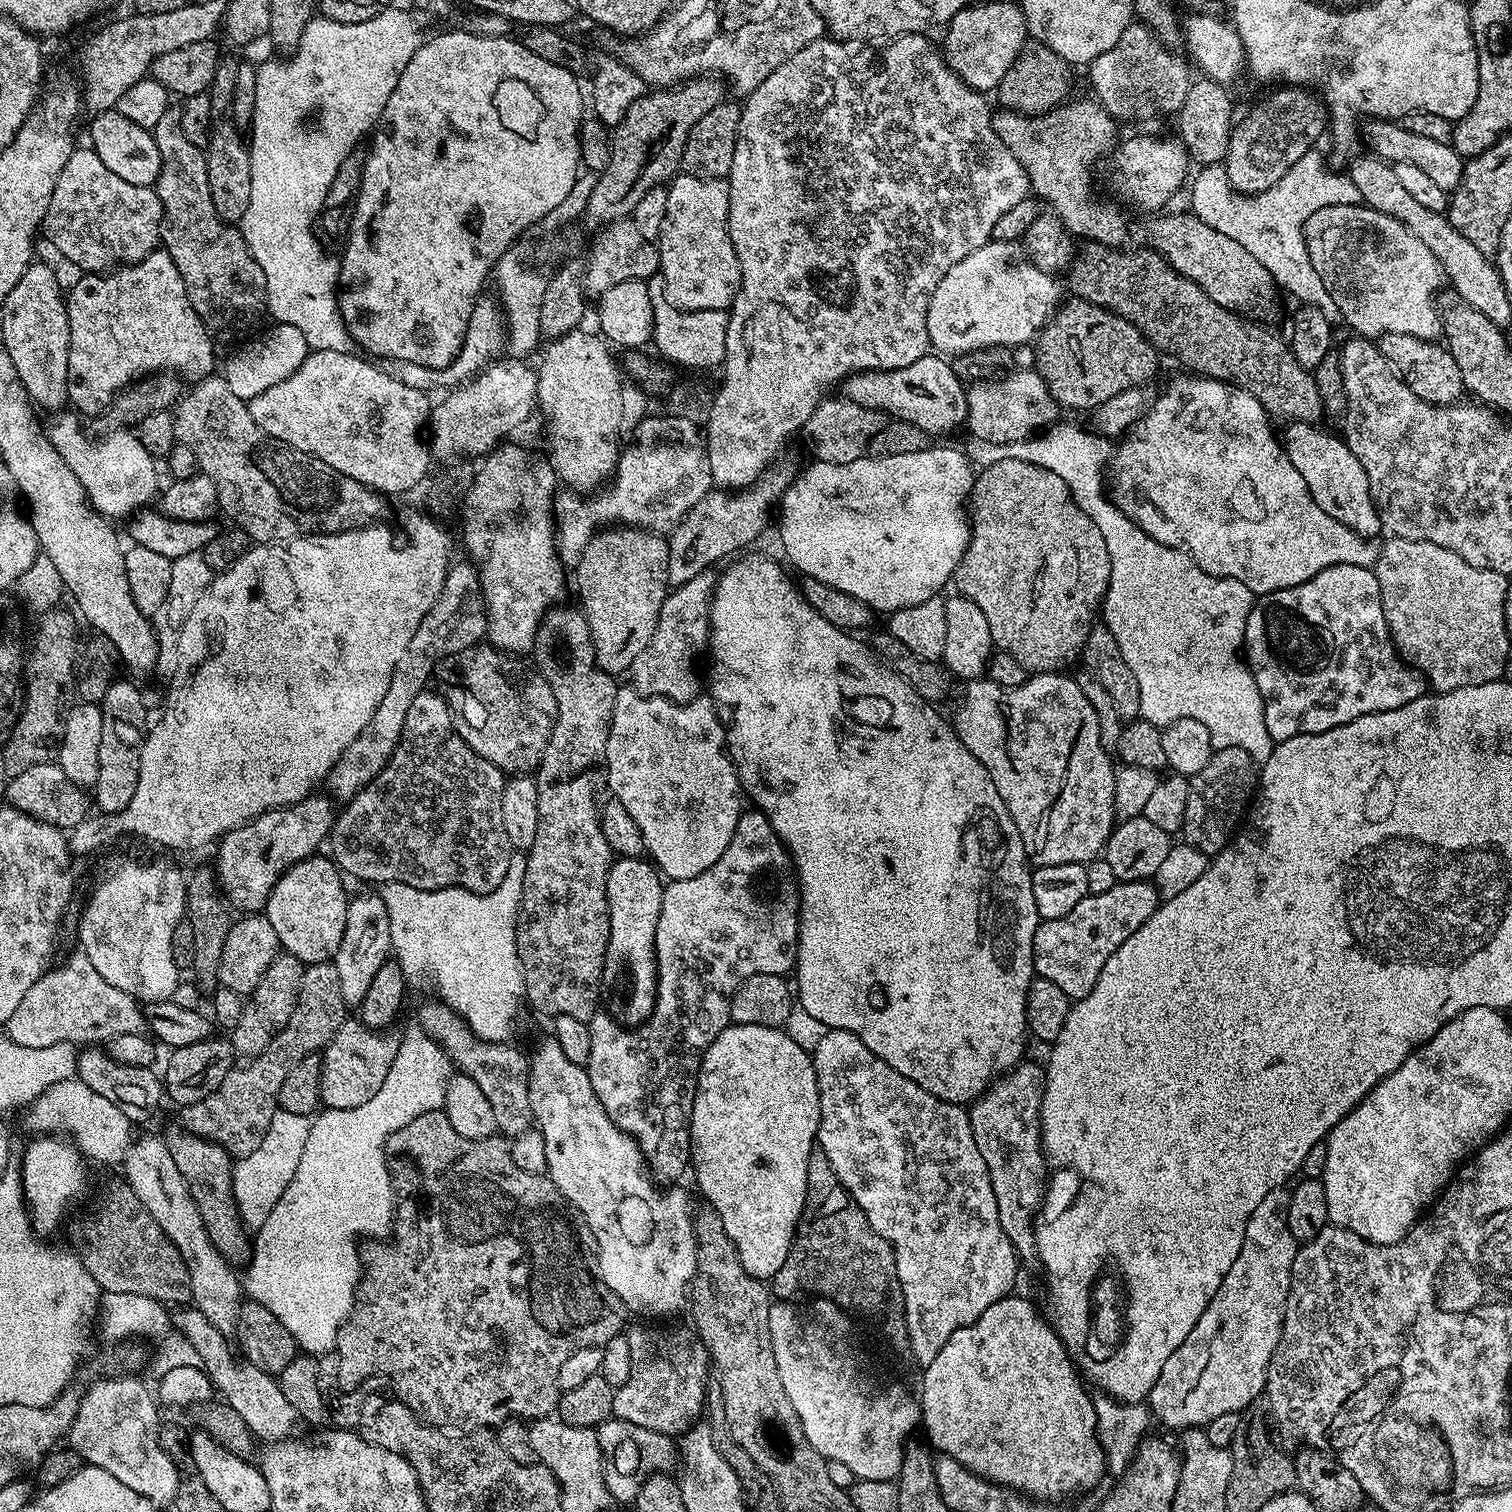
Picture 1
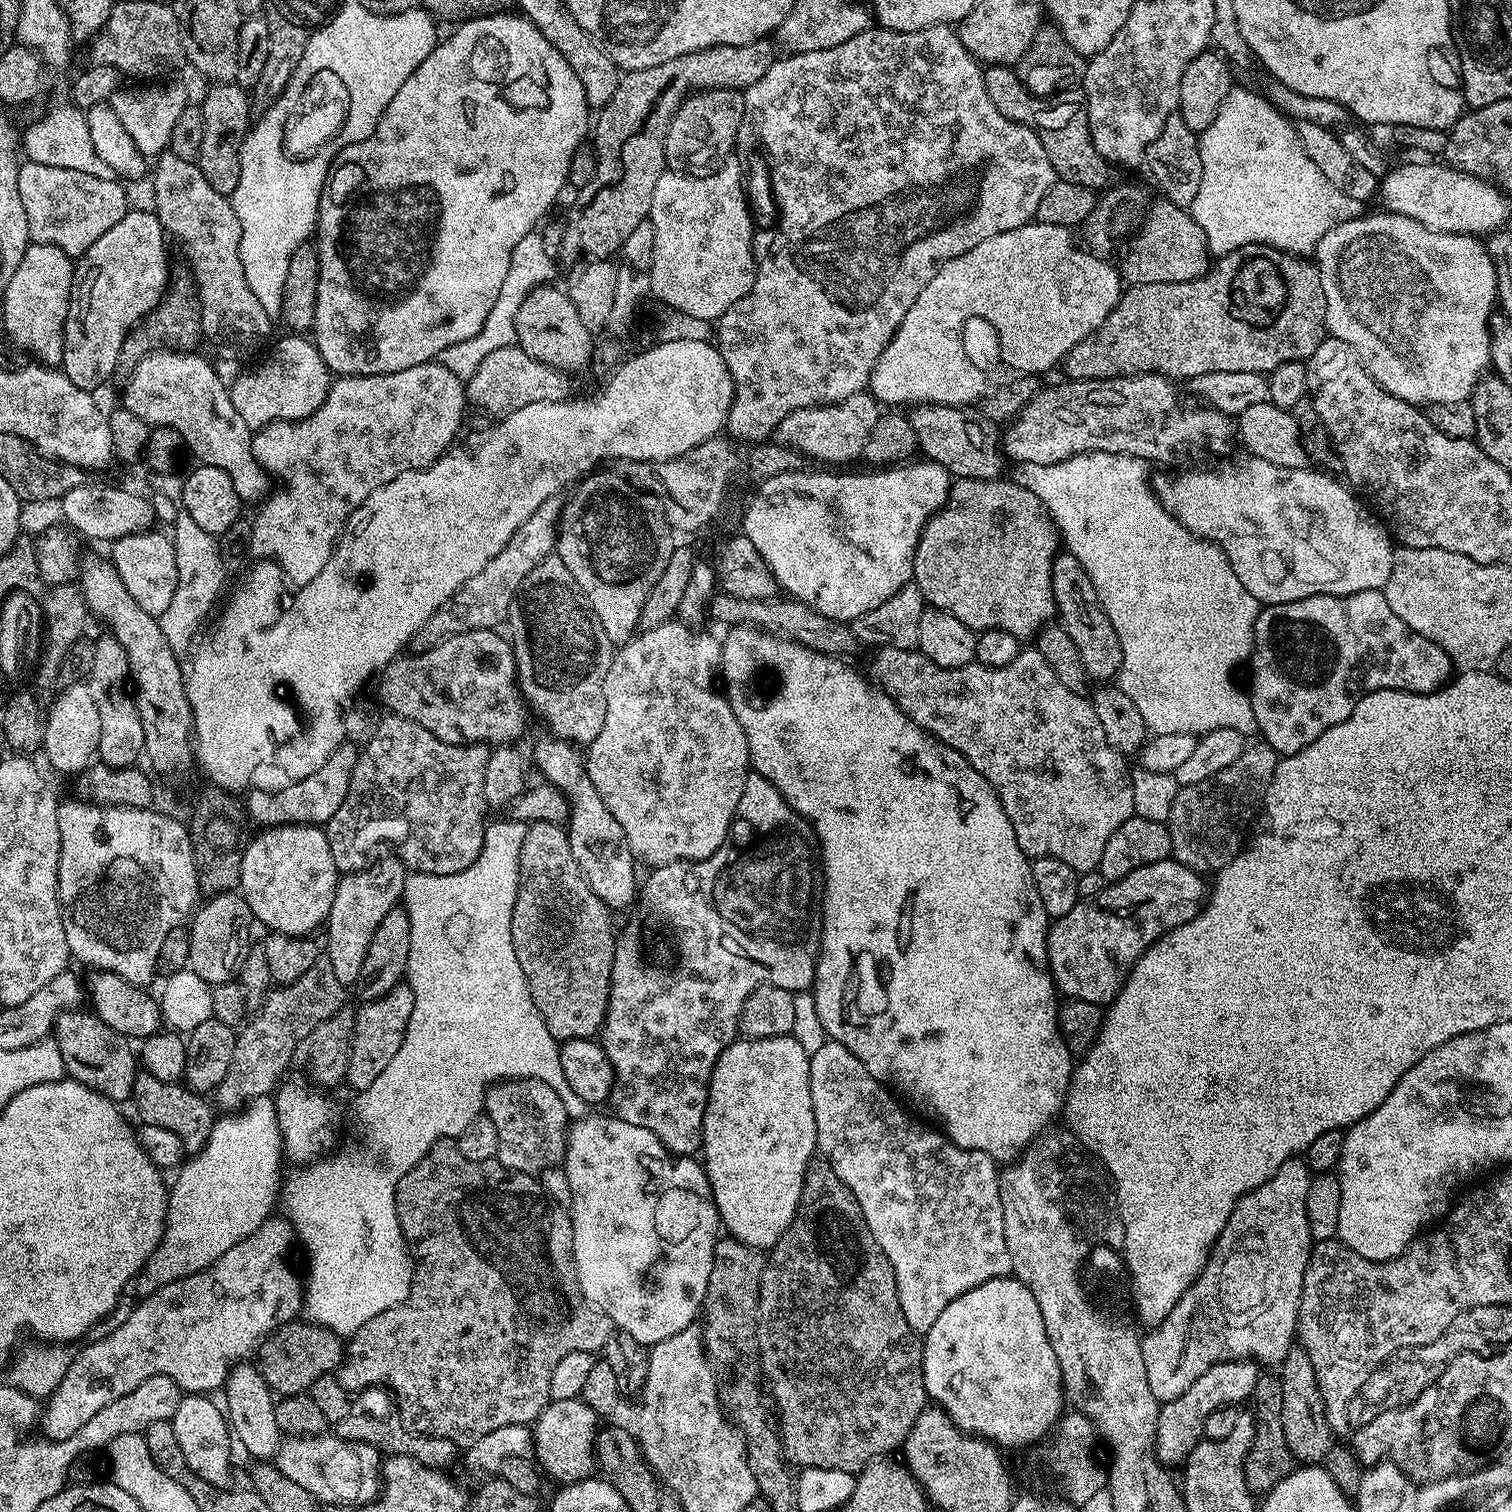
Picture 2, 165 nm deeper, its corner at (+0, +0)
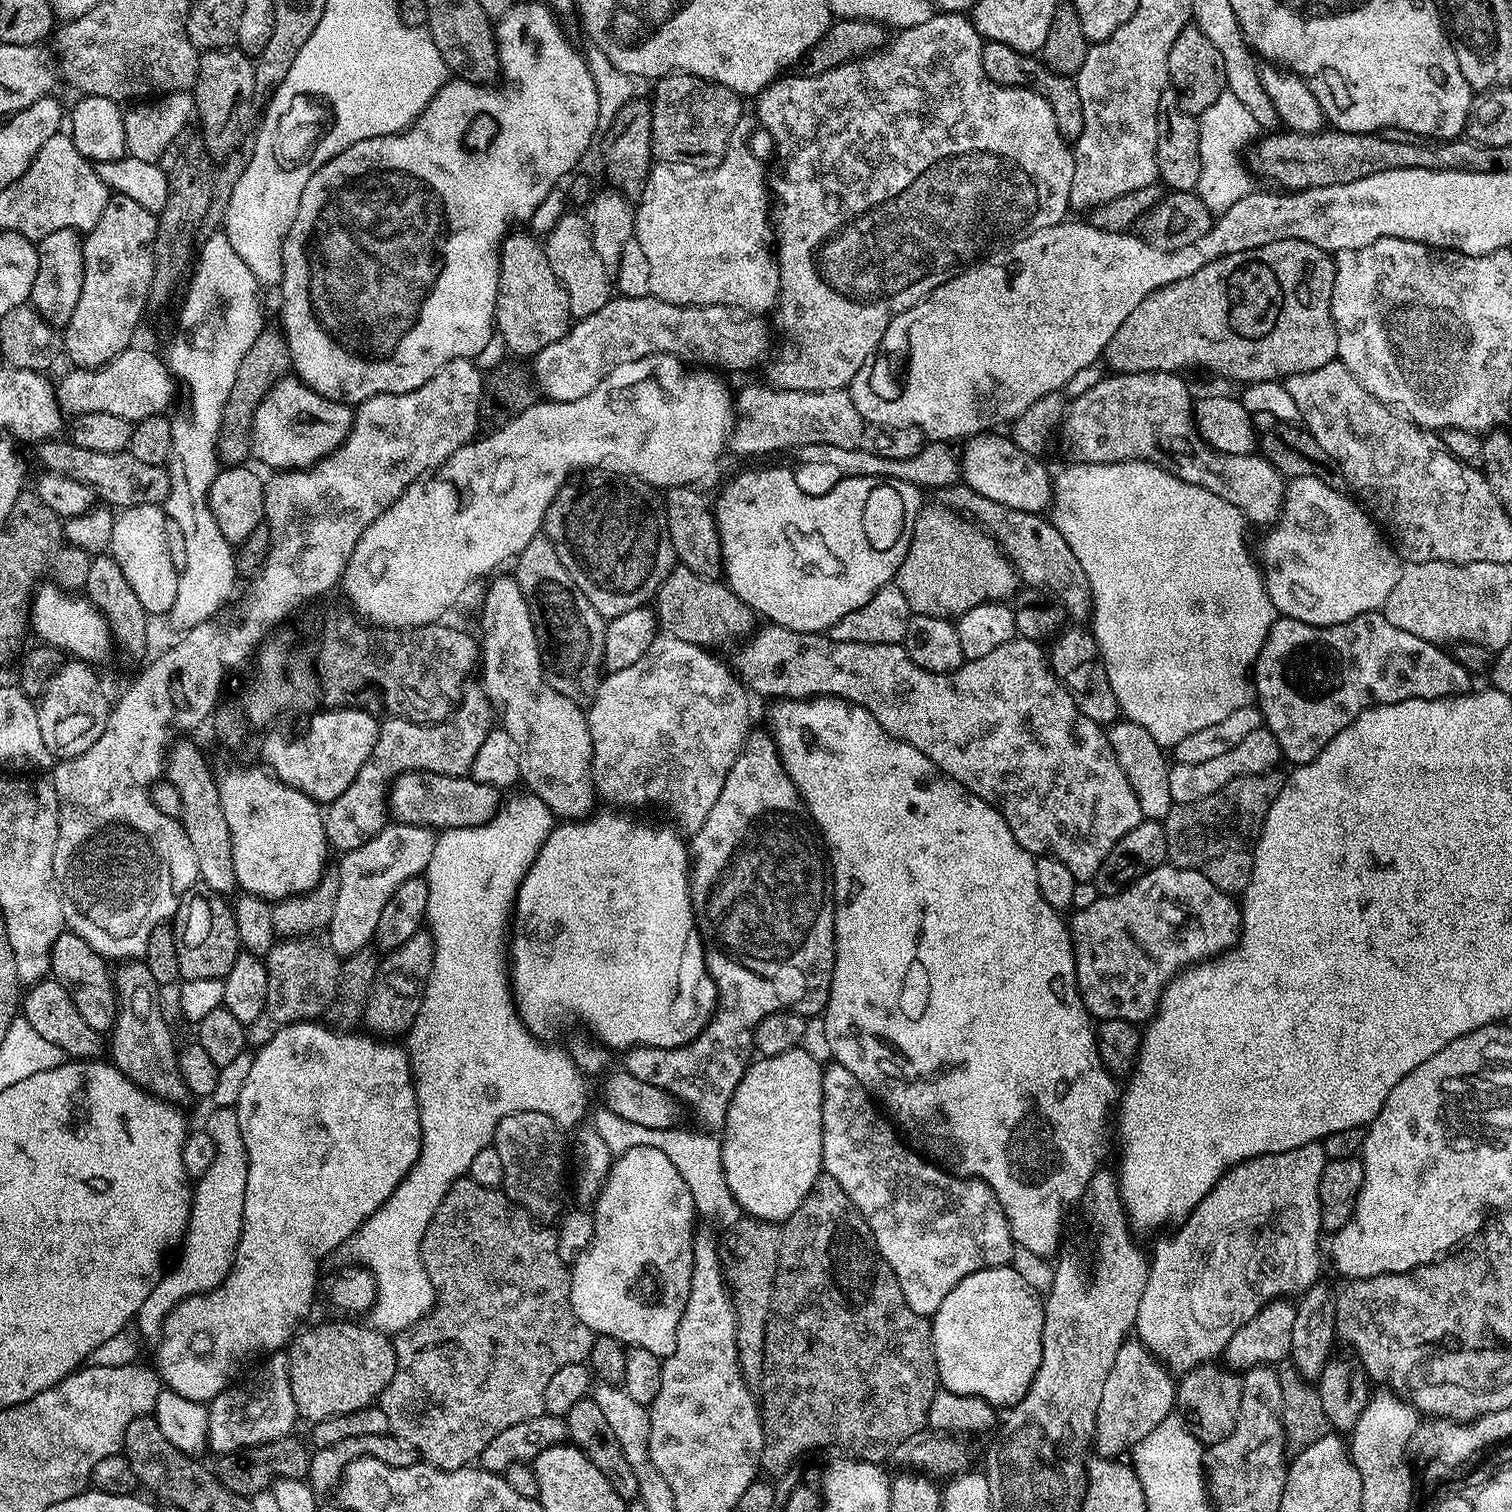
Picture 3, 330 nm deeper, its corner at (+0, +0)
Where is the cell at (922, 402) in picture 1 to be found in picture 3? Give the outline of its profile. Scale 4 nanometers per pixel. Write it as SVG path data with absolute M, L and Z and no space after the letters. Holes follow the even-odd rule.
M995 431L979 432L963 441L960 457L960 475L963 483L973 488L982 498L998 502L1003 508L1043 513L1052 503L1052 481L1048 468L1041 457L1026 454L1007 435L996 436Z

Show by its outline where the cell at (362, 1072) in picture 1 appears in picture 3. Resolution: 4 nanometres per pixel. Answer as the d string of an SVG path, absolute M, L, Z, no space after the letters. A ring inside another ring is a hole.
M427 931L416 932L410 942L402 942L402 946L387 953L379 961L374 986L368 995L368 1004L364 1007L363 1027L368 1027L365 1029L369 1033L380 1038L403 1037L416 1021L420 997L431 969L432 937Z

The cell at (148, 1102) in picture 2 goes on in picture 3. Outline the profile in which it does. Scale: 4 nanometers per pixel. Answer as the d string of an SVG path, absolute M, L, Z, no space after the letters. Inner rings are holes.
M143 959L117 963L112 972L112 984L116 988L117 1001L116 1022L110 1029L111 1063L145 1092L169 1102L180 1102L183 1096L189 1095L189 1090L180 1073L178 1044L172 1041L172 1028L160 1005L162 986L154 974L150 974L150 966L146 966Z

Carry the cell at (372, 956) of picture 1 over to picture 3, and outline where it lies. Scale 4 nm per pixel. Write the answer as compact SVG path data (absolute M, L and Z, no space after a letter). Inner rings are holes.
M392 822L362 842L362 846L339 857L338 902L334 902L334 918L326 929L328 945L337 956L349 956L373 943L382 906L386 906L390 894L394 894L394 890L398 890L406 878L419 876L428 867L434 854L436 837L437 833L433 829Z

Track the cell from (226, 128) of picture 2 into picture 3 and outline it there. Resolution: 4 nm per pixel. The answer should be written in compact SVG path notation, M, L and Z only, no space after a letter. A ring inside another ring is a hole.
M239 47L215 48L209 52L204 52L200 57L200 73L196 76L194 85L194 116L200 119L200 132L206 150L213 160L223 162L237 151L236 135L240 132L240 103L244 96L255 97L255 63L253 57L247 56L240 51Z

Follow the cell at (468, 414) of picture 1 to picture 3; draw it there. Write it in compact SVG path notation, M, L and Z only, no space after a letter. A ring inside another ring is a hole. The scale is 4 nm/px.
M651 294L642 298L617 295L608 300L602 310L576 320L569 327L568 333L558 338L558 342L550 342L550 346L535 349L533 356L536 357L533 358L532 364L530 363L530 375L544 400L574 402L590 394L590 390L594 390L594 386L598 386L598 382L602 382L602 378L606 378L606 374L610 374L614 366L622 366L622 362L638 362L638 358L663 352L693 352L698 359L705 360L708 364L717 364L728 372L744 372L755 364L765 363L764 355L767 354L772 340L768 337L768 324L764 320L767 319L745 318L737 309L721 304L675 304L660 300Z

